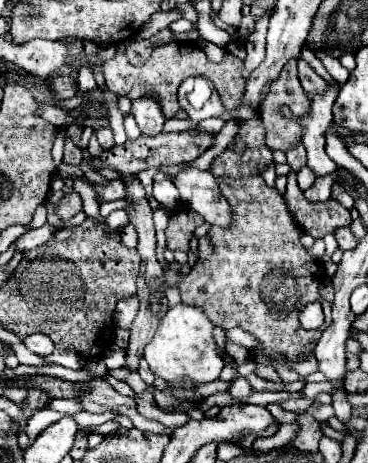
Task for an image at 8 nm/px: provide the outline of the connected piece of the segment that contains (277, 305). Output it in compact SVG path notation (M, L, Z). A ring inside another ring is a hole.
M260 175L248 177L248 179L218 179L218 185L222 189L222 195L230 203L234 223L228 229L210 227L208 235L212 237L216 251L206 261L194 265L192 271L184 277L184 281L178 285L182 301L202 307L208 313L208 317L214 321L214 325L222 327L224 331L228 331L232 327L242 327L244 331L254 335L262 347L260 351L266 357L270 357L272 361L276 361L284 367L296 365L310 355L310 353L300 353L300 349L306 347L308 343L318 341L318 335L322 333L320 329L316 329L316 331L302 329L302 325L298 321L300 311L308 303L320 301L324 307L326 321L332 321L332 315L330 315L332 303L320 299L322 267L302 247L302 243L300 243L302 231L298 229L298 225L290 217L282 195L276 189L266 187L266 183Z

